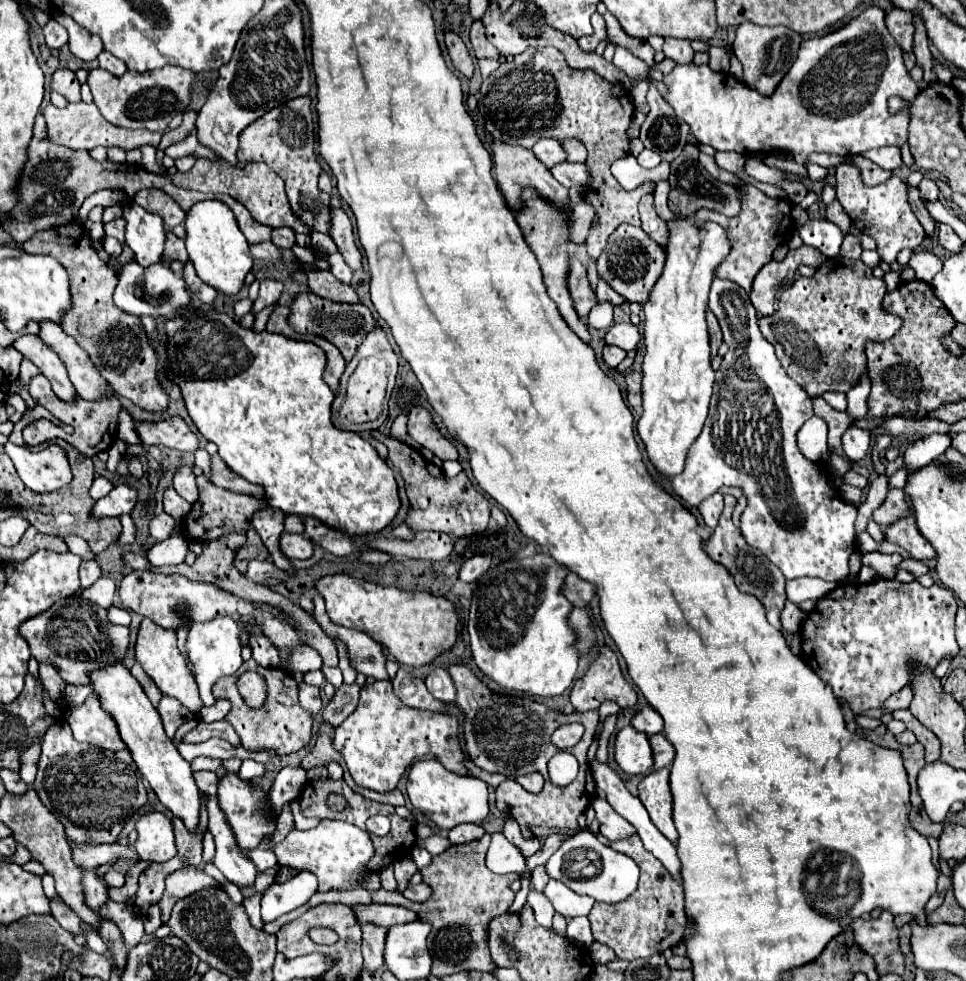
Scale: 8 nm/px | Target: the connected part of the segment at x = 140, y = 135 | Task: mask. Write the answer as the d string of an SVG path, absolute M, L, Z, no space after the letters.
M70 103L66 109L56 109L54 105L48 105L46 109L42 109L42 115L46 119L46 127L48 127L48 139L56 145L64 145L70 149L84 149L84 151L92 151L94 147L122 147L126 151L140 147L140 145L158 145L162 133L152 133L148 129L124 129L124 127L116 127L108 121L104 121L104 117L100 115L98 107L94 103Z

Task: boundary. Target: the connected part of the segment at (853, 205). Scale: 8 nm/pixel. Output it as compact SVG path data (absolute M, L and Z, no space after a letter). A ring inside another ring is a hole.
M846 163L836 167L836 181L838 181L836 183L838 201L842 203L842 207L850 215L850 219L856 223L856 227L862 233L870 235L878 243L878 253L886 263L894 263L898 251L904 249L904 247L910 247L910 249L920 247L926 233L924 233L922 225L918 223L918 219L914 217L914 213L908 205L906 183L904 181L900 181L896 175L892 175L882 185L866 187L860 181L860 175L856 173L856 167L846 165Z

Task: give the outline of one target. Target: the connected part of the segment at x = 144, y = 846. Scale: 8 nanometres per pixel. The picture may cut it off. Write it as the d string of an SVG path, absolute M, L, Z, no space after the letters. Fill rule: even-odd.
M150 811L142 815L136 823L138 837L134 841L134 849L142 861L164 863L176 855L172 821L158 811Z

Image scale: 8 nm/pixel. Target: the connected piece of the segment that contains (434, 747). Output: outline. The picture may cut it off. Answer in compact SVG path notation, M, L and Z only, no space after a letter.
M374 681L372 685L362 687L356 711L336 727L332 745L342 753L354 783L376 793L394 791L404 769L424 755L434 755L448 771L468 777L458 737L458 719L448 713L422 711L404 705L392 693L390 681Z

